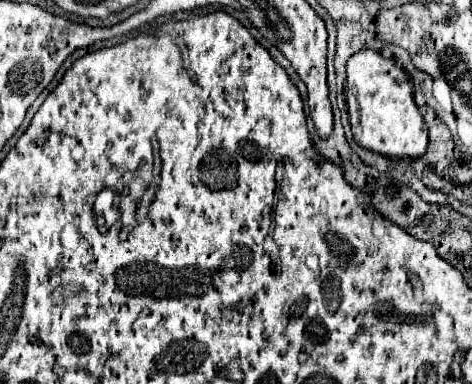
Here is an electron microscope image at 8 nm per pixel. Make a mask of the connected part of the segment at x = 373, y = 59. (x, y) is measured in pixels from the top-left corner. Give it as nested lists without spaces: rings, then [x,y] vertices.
[[[375,50],[357,52],[357,56],[351,56],[347,62],[345,92],[349,92],[351,130],[359,146],[387,158],[419,158],[425,154],[427,126],[413,100],[413,84],[395,60]]]

